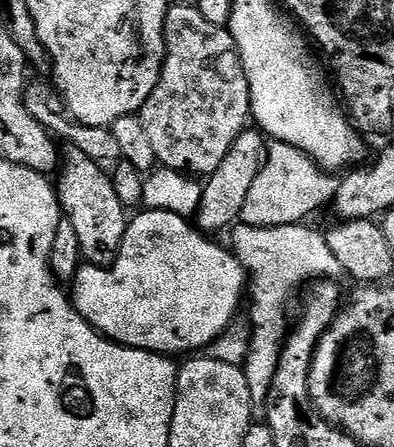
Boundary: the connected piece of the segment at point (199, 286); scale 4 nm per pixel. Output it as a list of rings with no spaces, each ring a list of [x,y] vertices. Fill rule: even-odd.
[[[140,210],[135,213],[128,221],[128,229],[126,230],[126,234],[124,235],[124,241],[122,242],[122,246],[120,247],[120,253],[118,254],[118,258],[115,262],[112,263],[111,268],[97,268],[95,264],[89,264],[87,262],[81,263],[80,269],[78,270],[78,274],[76,275],[76,279],[71,281],[70,284],[70,299],[73,304],[75,304],[76,309],[78,310],[78,314],[82,314],[82,318],[86,318],[86,322],[90,322],[90,326],[94,326],[97,328],[101,334],[108,337],[109,340],[113,340],[116,344],[123,344],[125,348],[140,348],[144,352],[158,352],[161,354],[173,354],[172,352],[188,352],[184,354],[196,354],[199,348],[202,350],[207,349],[209,345],[215,342],[217,338],[232,324],[234,320],[237,319],[238,313],[236,311],[240,308],[240,299],[245,299],[246,296],[246,273],[242,265],[240,265],[240,259],[235,256],[227,247],[223,248],[220,244],[215,244],[215,239],[209,238],[205,233],[201,232],[199,228],[193,226],[185,217],[179,216],[174,213],[166,213],[166,212],[158,212],[158,211],[147,211]]]

